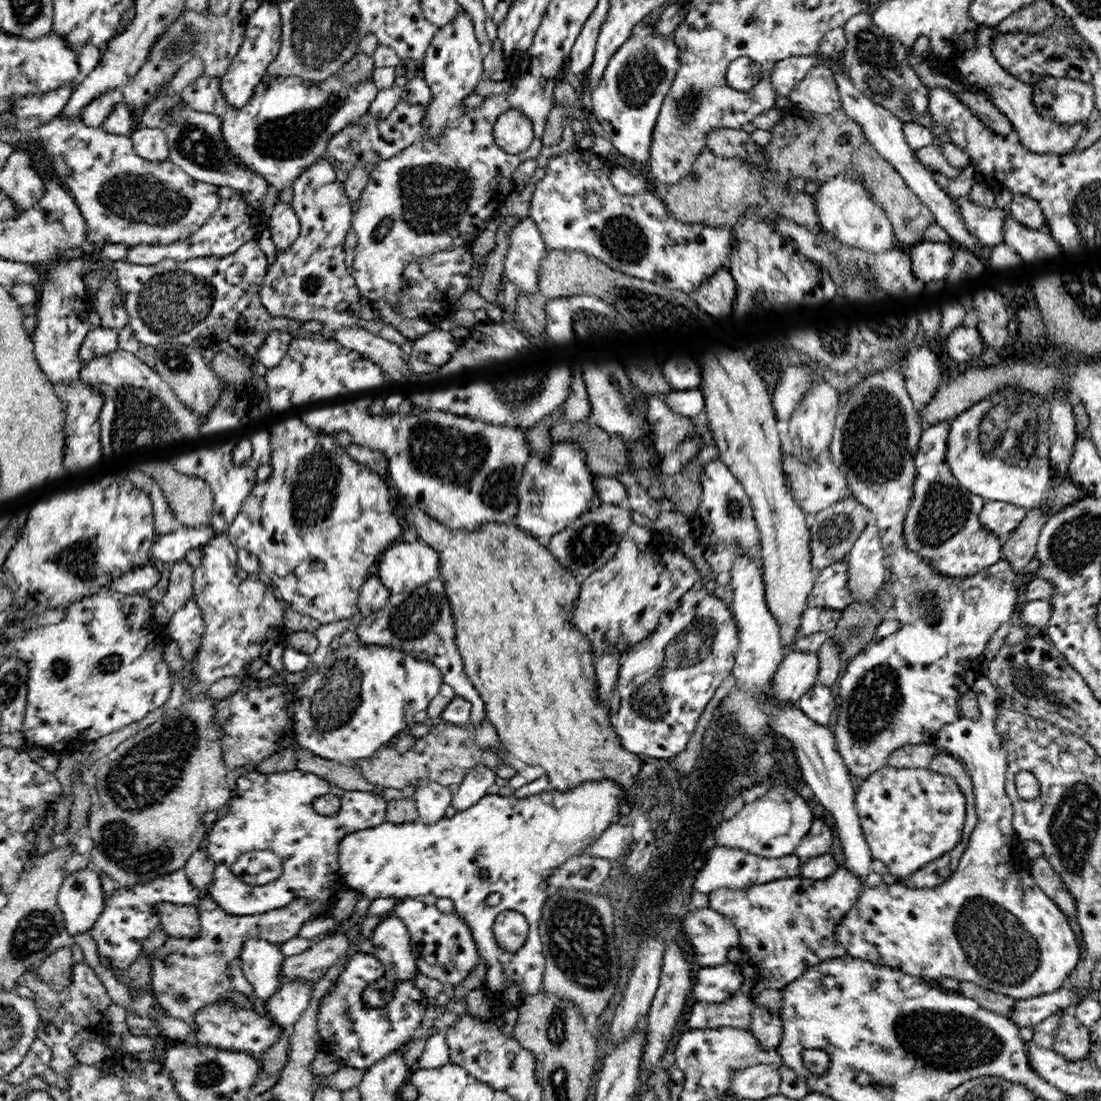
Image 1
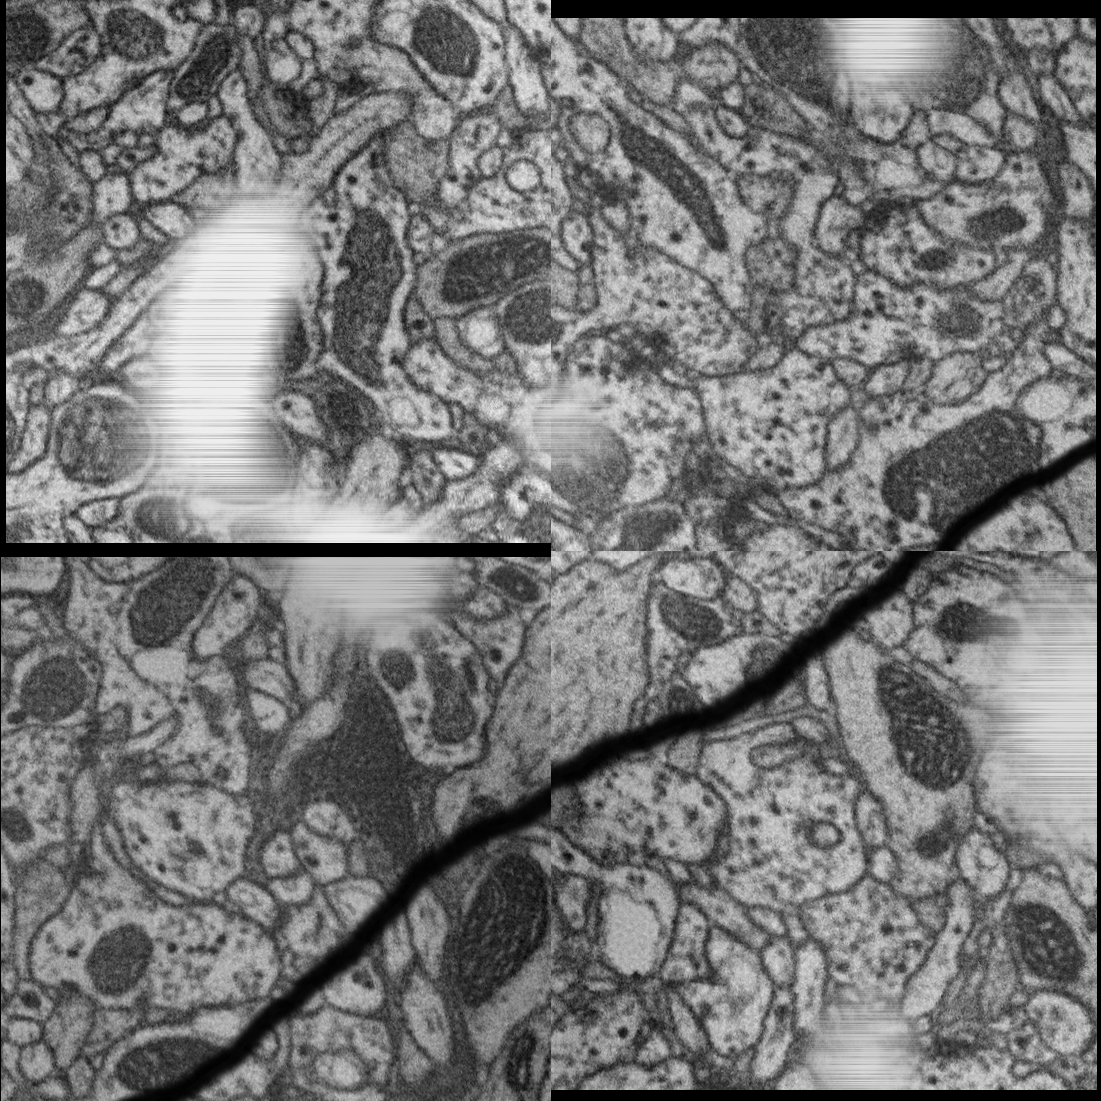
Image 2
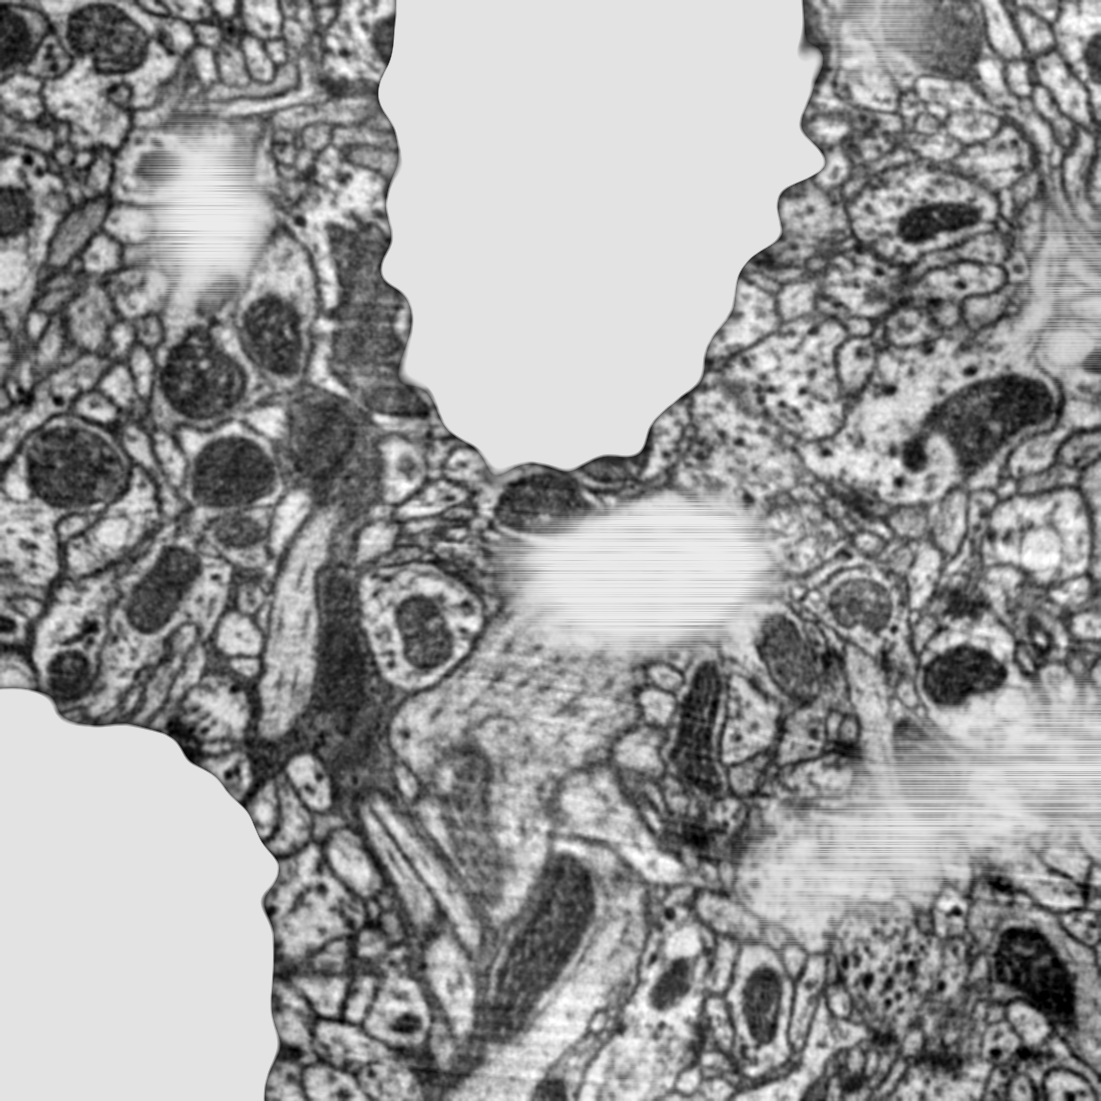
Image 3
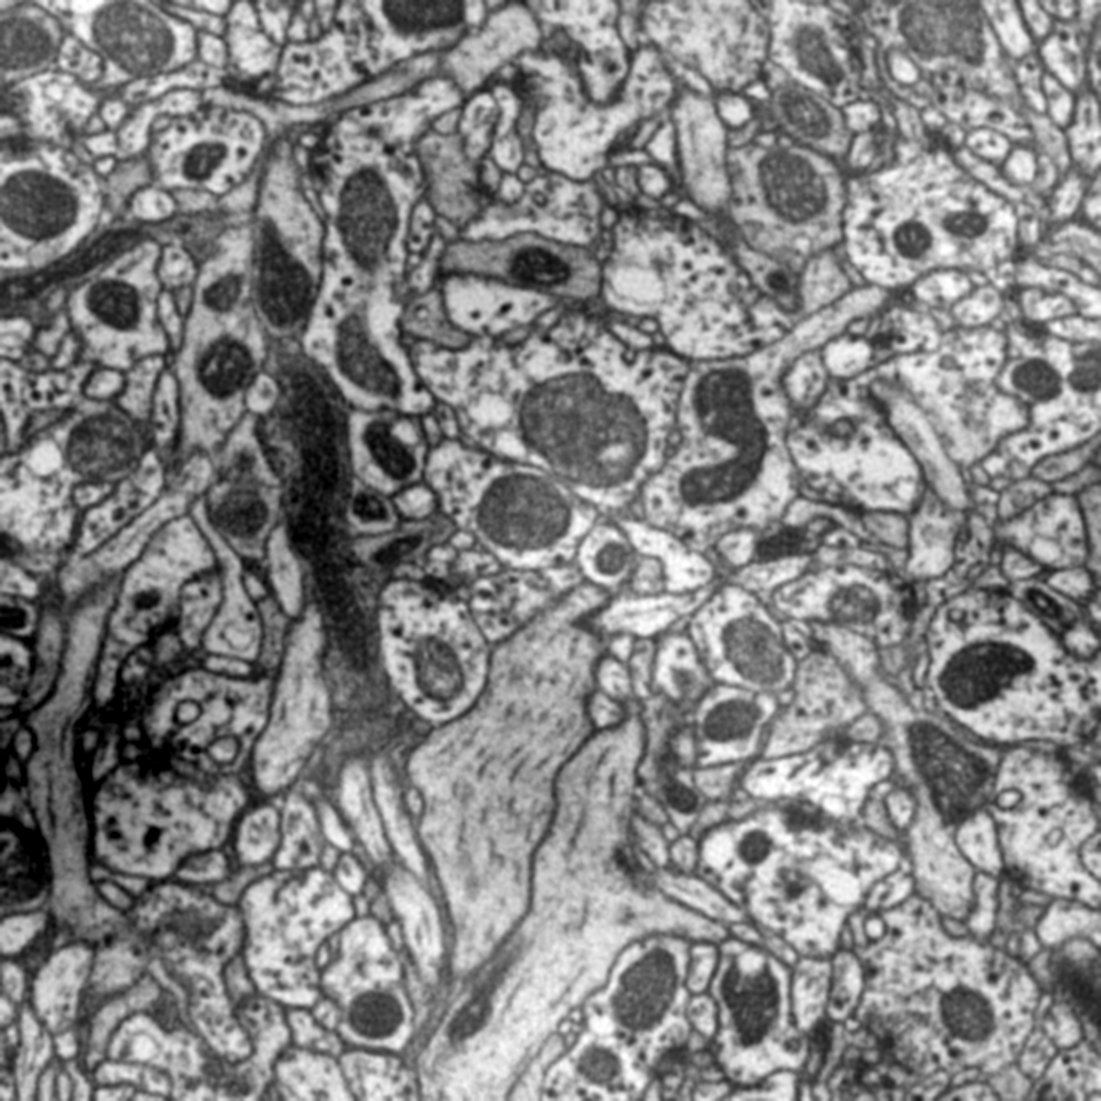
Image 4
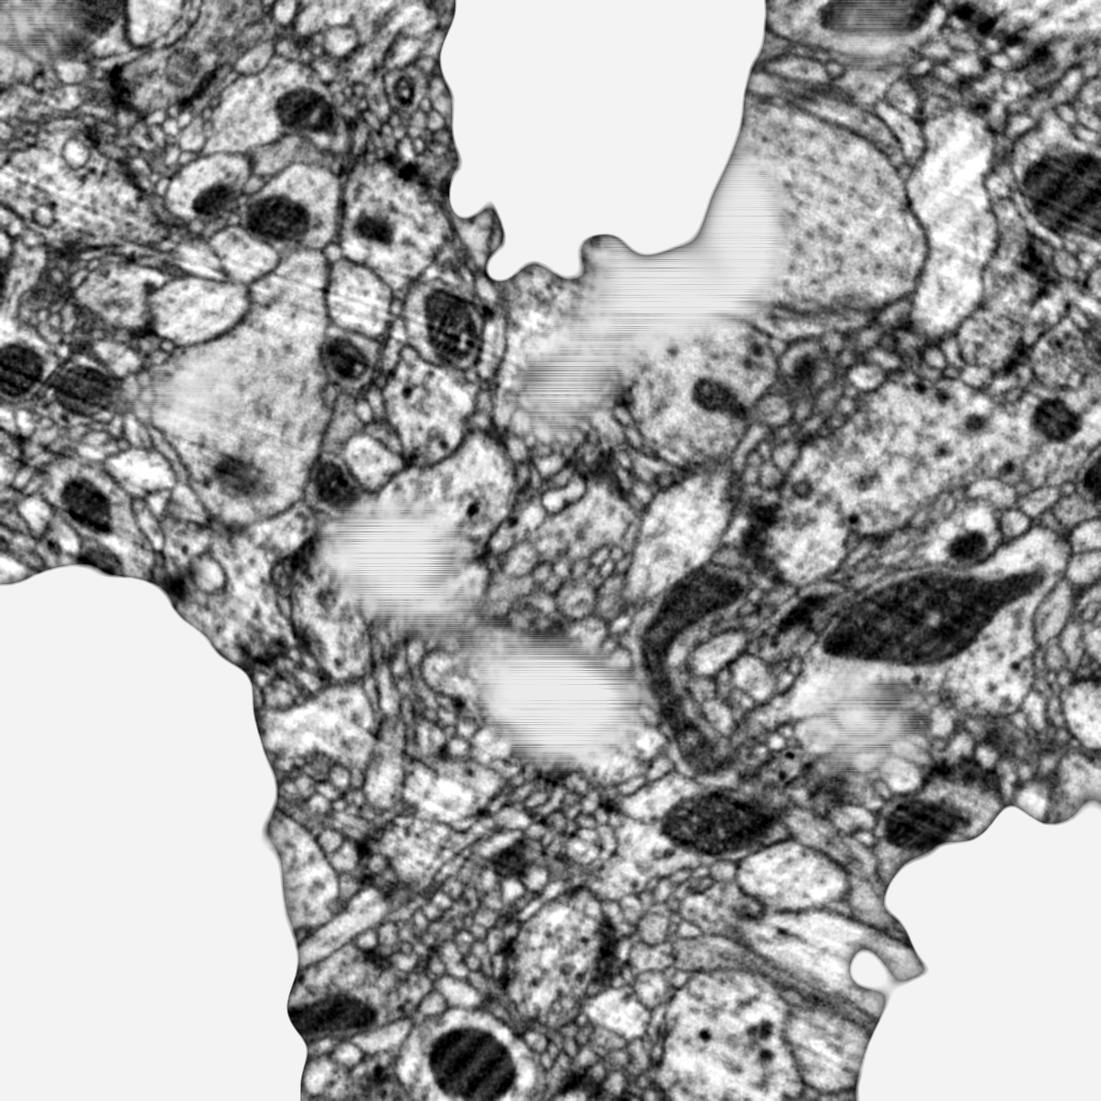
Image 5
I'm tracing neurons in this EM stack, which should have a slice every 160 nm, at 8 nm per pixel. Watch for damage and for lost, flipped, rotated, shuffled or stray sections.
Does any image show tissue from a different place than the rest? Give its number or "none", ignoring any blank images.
5

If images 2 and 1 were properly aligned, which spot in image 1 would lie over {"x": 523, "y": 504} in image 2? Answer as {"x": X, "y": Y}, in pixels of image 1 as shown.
{"x": 597, "y": 458}

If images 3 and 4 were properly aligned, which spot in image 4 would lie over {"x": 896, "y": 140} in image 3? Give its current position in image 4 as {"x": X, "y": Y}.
{"x": 905, "y": 147}

